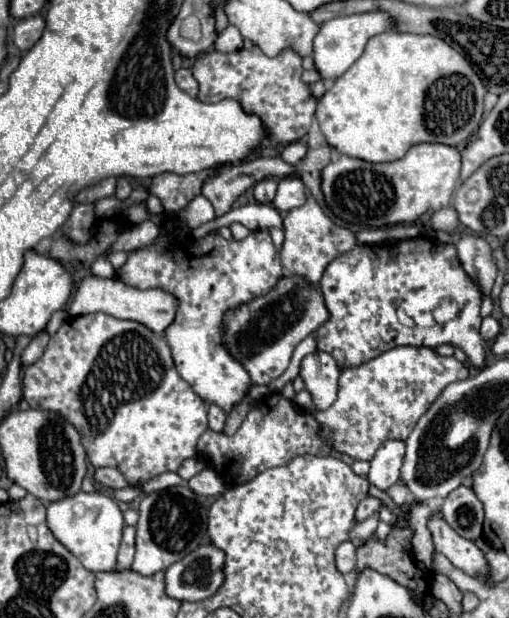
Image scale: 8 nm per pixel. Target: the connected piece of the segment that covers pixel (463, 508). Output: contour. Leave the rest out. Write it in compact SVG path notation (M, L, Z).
M457 487L443 501L445 521L465 539L475 541L483 531L483 503L471 487Z

